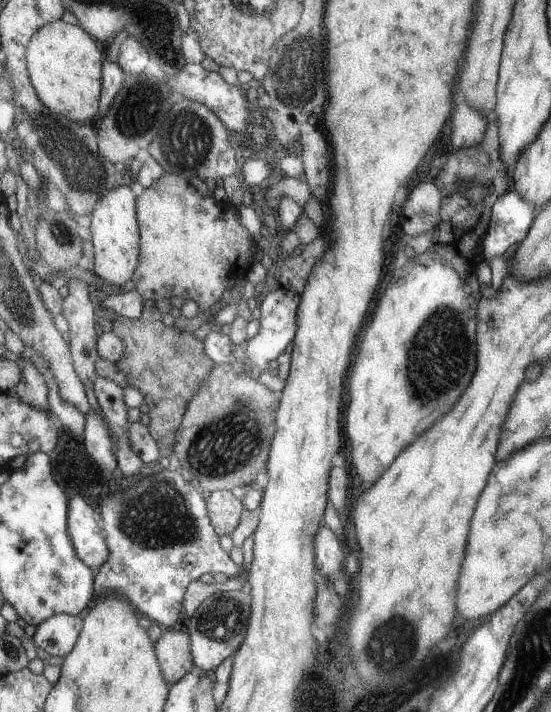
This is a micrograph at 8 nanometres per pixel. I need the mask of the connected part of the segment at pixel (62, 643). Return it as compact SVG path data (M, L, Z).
M57 613L36 626L33 641L51 656L60 658L71 653L83 630L83 616Z

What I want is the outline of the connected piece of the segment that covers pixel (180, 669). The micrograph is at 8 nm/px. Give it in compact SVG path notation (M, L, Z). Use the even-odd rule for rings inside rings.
M165 628L156 642L156 655L162 664L163 676L174 685L194 668L190 654L191 640L186 628Z

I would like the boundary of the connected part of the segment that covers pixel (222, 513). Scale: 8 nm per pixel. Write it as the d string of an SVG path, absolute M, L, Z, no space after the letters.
M227 489L214 491L208 496L207 511L210 512L211 523L220 535L230 535L238 526L245 508L240 502Z

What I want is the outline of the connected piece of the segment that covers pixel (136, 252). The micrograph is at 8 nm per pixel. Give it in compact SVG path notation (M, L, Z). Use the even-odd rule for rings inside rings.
M128 183L106 194L92 214L92 243L95 251L95 274L114 286L123 286L134 277L141 256L142 238L138 238L138 208L134 208L134 192Z

